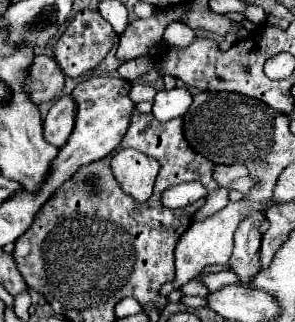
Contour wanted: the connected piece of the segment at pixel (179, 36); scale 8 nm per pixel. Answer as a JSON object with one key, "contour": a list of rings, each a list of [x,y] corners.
{"contour":[[[181,21],[170,24],[163,35],[169,48],[187,47],[194,38],[195,32]]]}

